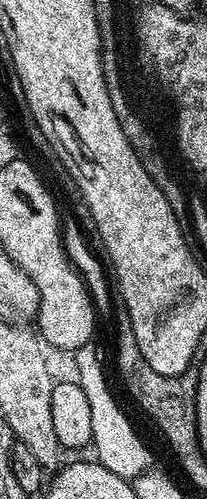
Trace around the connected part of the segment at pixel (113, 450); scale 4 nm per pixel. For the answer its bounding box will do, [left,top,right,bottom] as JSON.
[74,344,152,480]

